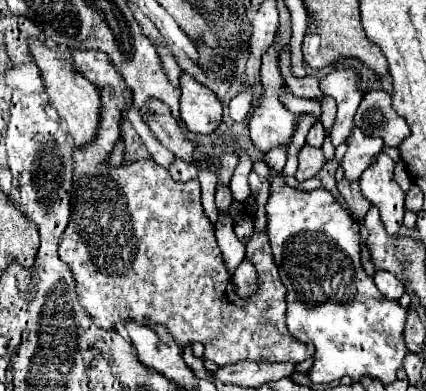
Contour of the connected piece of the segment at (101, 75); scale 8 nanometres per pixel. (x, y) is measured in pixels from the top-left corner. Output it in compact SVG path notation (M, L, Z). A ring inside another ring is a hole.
M72 51L72 57L74 57L74 65L76 69L92 83L96 83L98 87L102 87L102 111L100 111L100 133L98 137L82 147L82 149L76 149L74 151L74 185L72 185L72 215L70 215L70 223L62 235L62 241L60 241L60 249L58 249L58 255L62 261L66 261L78 281L78 295L80 295L80 303L82 307L90 313L90 317L94 319L94 323L102 329L114 329L116 325L124 325L126 319L136 319L138 323L162 323L168 327L168 331L174 335L174 339L178 341L178 345L188 345L188 343L196 343L200 341L204 345L204 359L210 359L214 361L218 367L224 367L224 365L232 365L236 361L292 361L292 363L298 363L298 361L306 361L314 355L314 347L312 343L300 343L296 339L292 339L292 335L288 335L286 331L286 325L284 325L284 313L286 313L286 289L278 277L278 269L274 265L274 259L272 259L272 251L270 251L270 245L268 245L268 235L266 233L252 233L248 245L246 245L246 259L250 259L254 265L256 265L256 271L258 271L258 277L260 277L260 287L258 291L248 297L248 299L240 299L236 295L236 287L234 283L230 283L230 275L226 273L226 267L222 263L222 257L220 257L220 249L216 245L216 237L214 237L214 225L210 223L210 219L204 215L204 209L202 209L202 203L200 203L200 183L198 179L190 179L186 183L178 183L170 177L170 173L160 167L156 161L150 159L148 161L136 161L132 165L120 165L120 167L112 167L106 163L108 159L108 153L112 151L112 147L116 145L118 137L120 137L120 119L122 119L122 109L130 103L128 101L128 87L124 83L124 79L120 79L116 67L112 67L112 63L108 63L108 55L104 55L102 51Z

